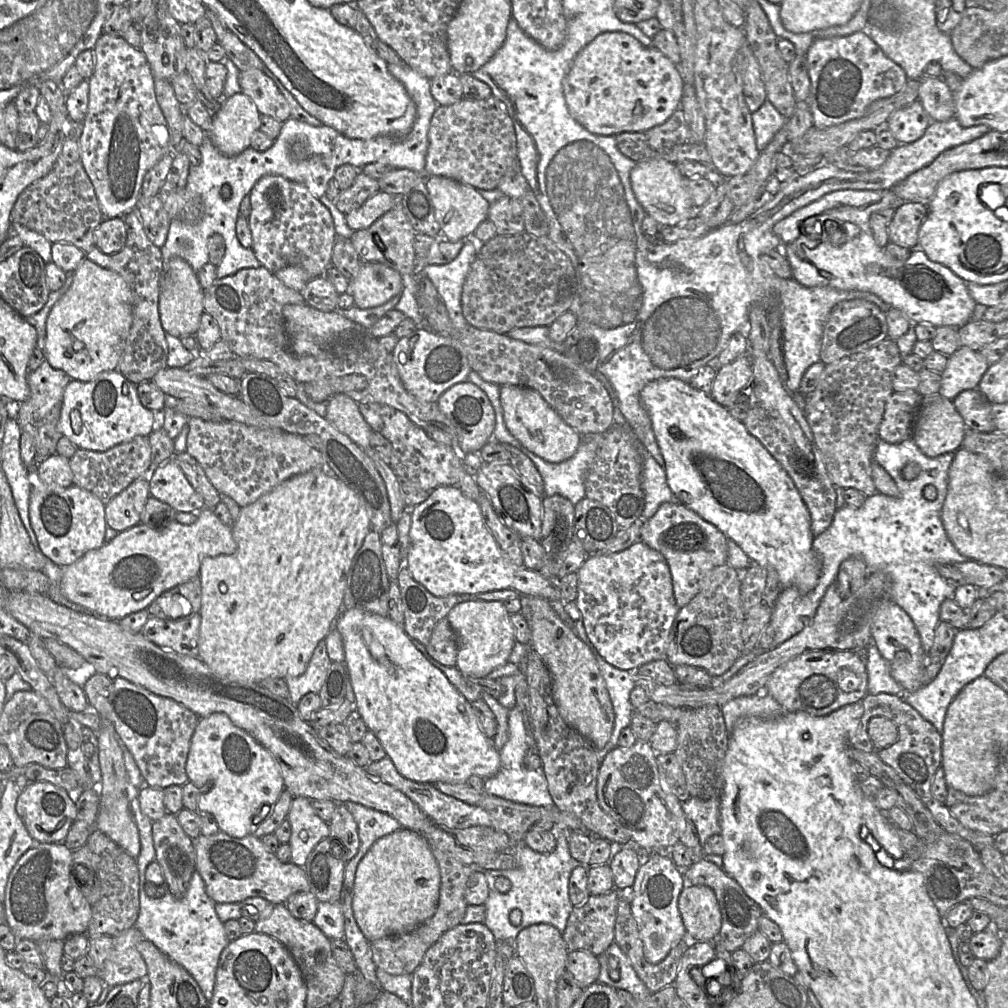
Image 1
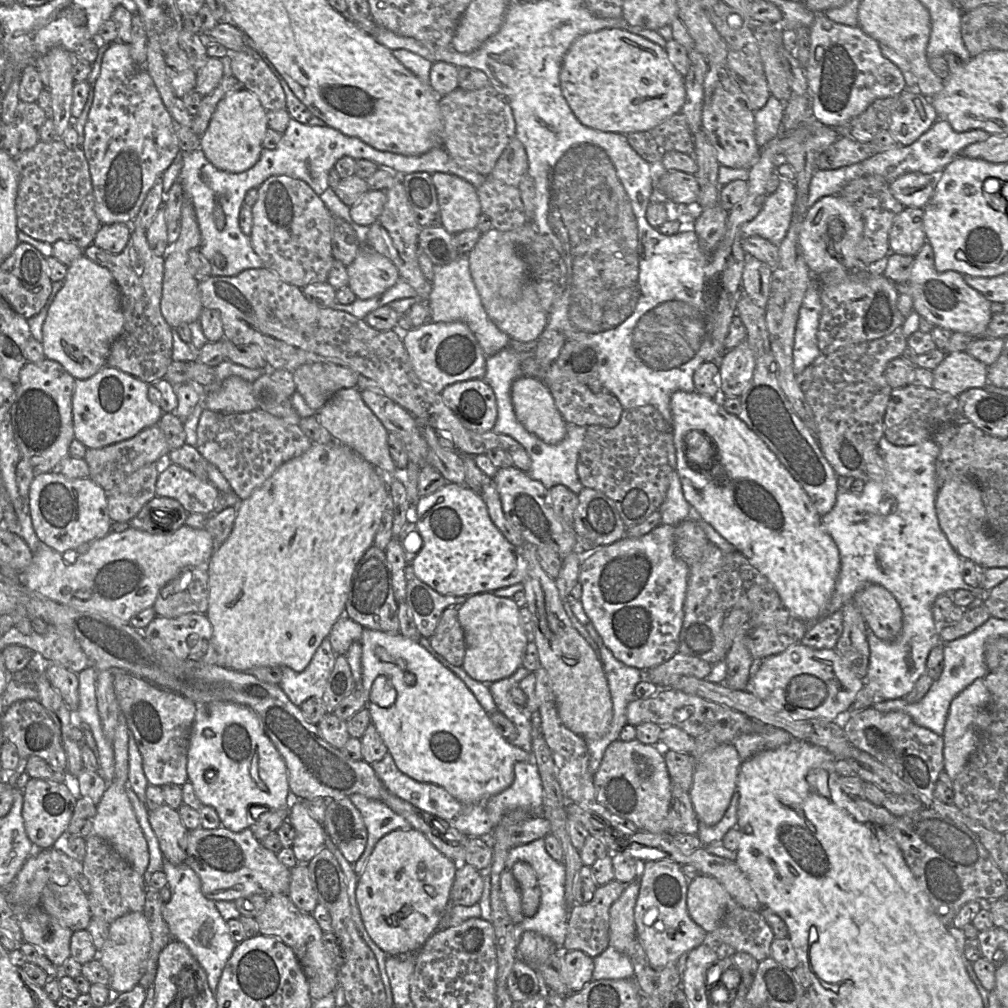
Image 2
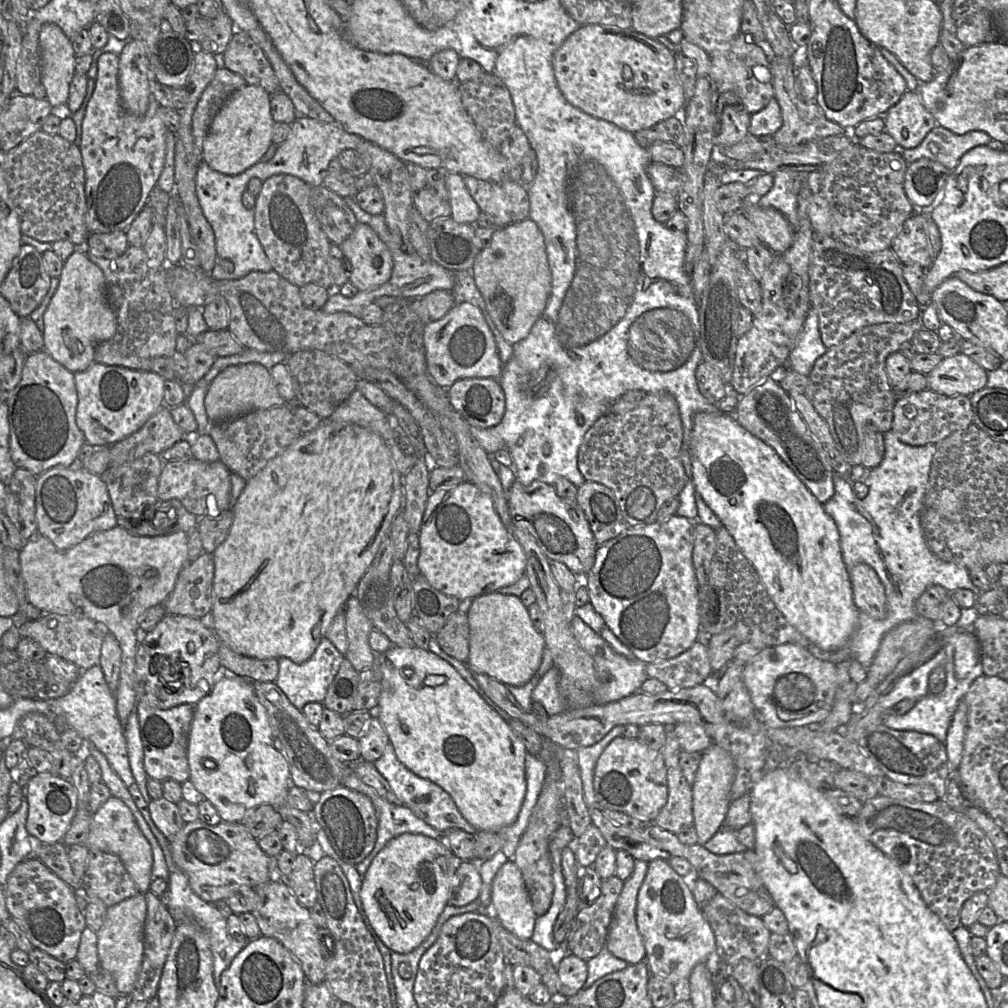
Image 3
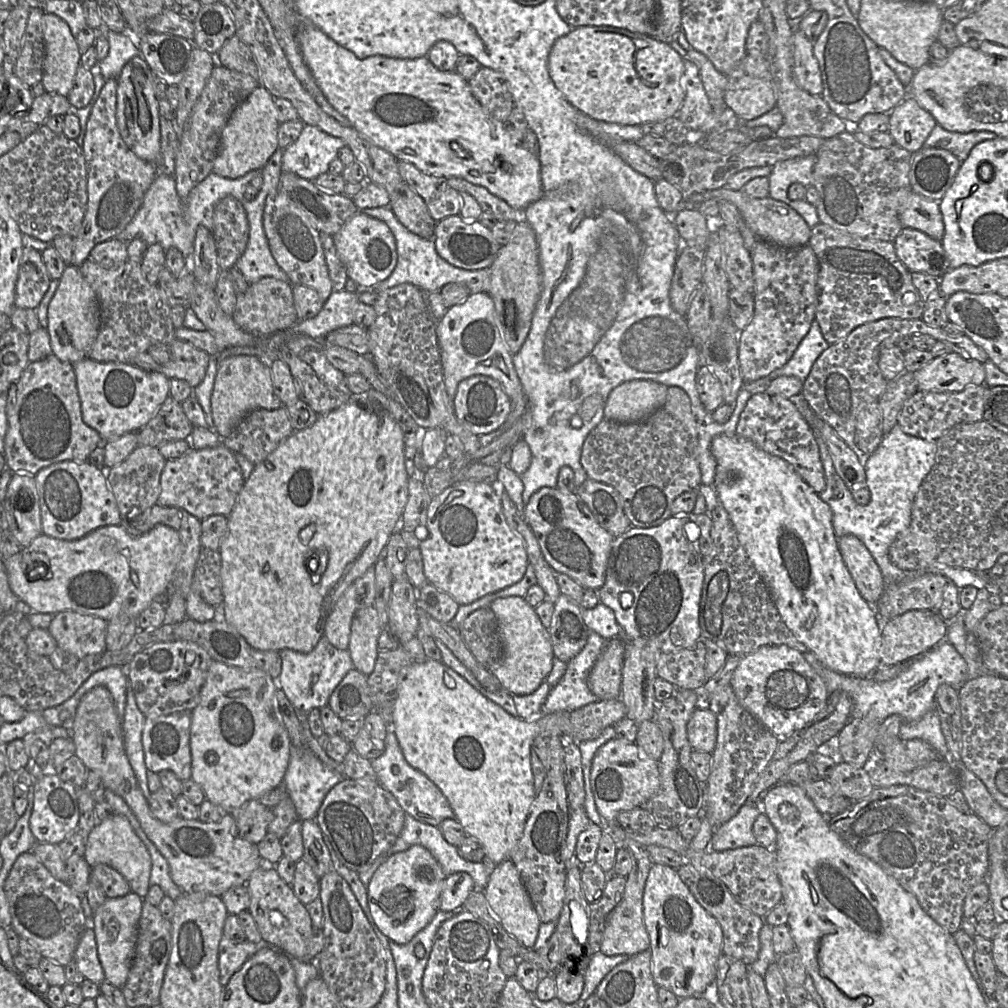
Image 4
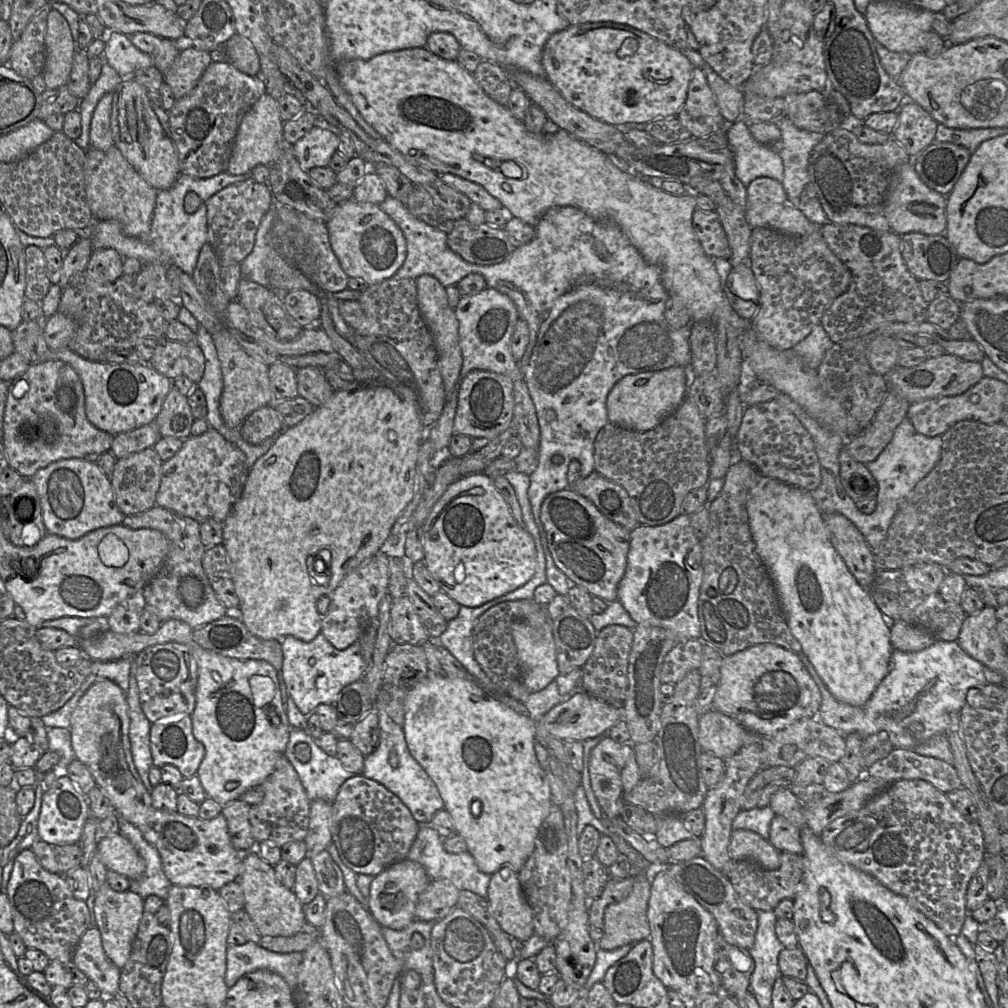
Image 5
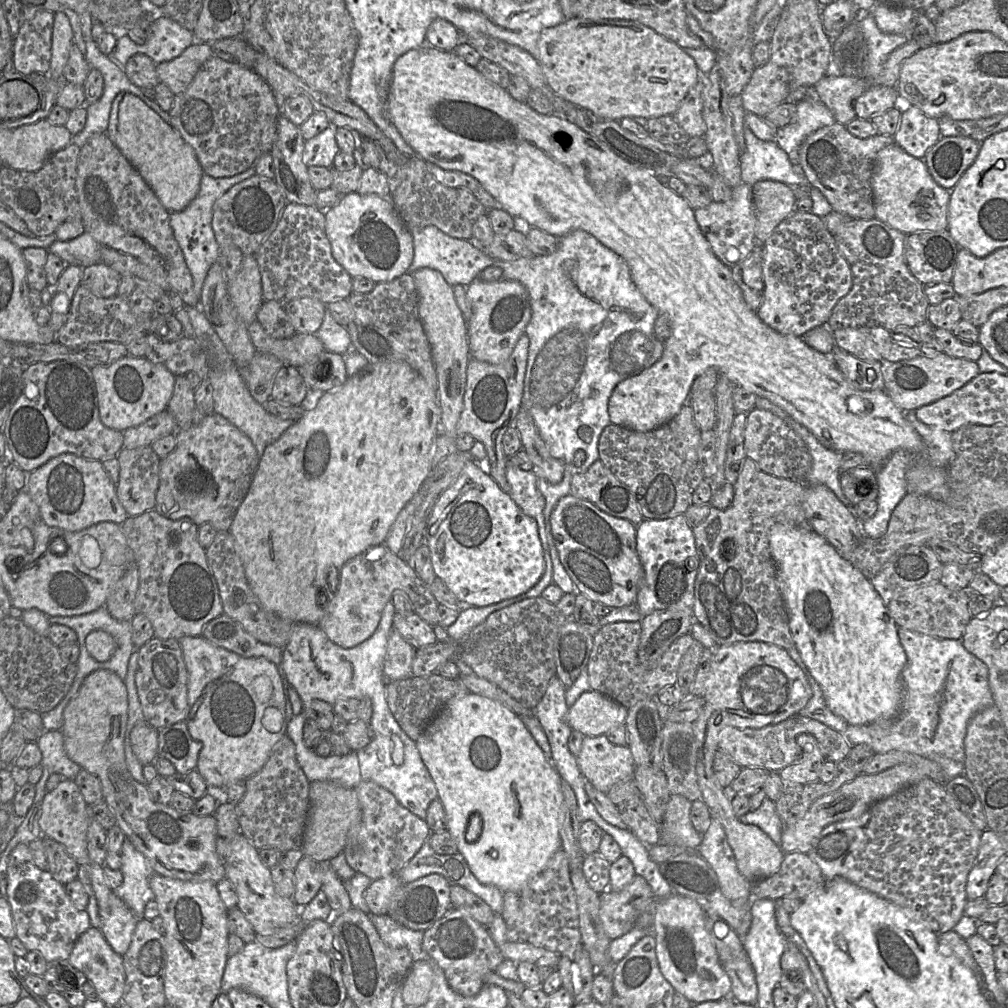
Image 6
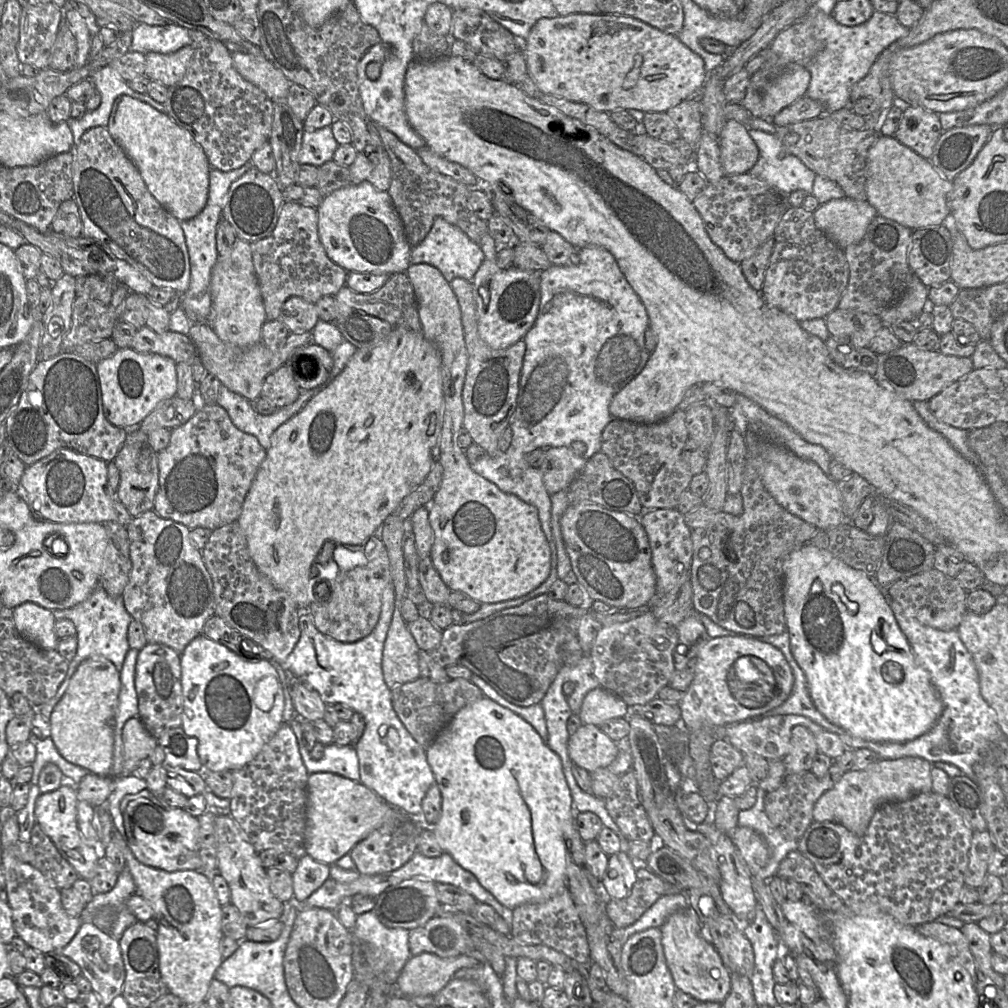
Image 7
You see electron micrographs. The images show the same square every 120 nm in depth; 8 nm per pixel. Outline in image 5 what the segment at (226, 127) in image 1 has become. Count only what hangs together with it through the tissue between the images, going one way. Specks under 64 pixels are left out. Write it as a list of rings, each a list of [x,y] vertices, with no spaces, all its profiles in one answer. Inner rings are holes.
[[[265,93],[245,114],[239,125],[226,172],[231,175],[242,175],[251,172],[257,165],[269,166],[283,139],[283,124],[278,102],[270,94]]]

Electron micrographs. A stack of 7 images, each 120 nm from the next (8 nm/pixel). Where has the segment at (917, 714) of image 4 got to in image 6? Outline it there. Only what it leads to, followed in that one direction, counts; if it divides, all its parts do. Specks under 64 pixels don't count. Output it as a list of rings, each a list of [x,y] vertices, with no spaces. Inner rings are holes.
[[[898,627],[898,637],[906,653],[907,662],[902,671],[904,698],[896,716],[865,725],[852,725],[835,715],[825,702],[825,710],[822,710],[824,714],[819,711],[819,716],[813,715],[808,716],[808,718],[817,720],[836,730],[844,736],[851,746],[867,744],[875,753],[901,750],[924,757],[928,757],[931,754],[939,754],[964,763],[964,740],[970,719],[977,712],[995,704],[989,685],[987,665],[968,652],[960,639],[936,638],[901,627]]]

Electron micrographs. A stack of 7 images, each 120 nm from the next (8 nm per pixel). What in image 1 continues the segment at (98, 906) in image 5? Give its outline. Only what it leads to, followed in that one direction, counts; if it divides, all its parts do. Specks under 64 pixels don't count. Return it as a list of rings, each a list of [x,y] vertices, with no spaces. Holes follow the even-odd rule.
[[[131,927],[113,937],[113,946],[104,968],[98,973],[105,986],[126,984],[134,980],[145,980],[147,966],[136,945],[144,937]]]

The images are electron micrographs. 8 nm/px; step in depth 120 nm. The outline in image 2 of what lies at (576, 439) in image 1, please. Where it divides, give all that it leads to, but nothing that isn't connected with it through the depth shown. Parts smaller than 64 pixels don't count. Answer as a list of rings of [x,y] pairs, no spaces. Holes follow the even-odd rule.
[[[529,377],[517,378],[511,386],[511,400],[517,420],[529,433],[549,445],[564,439],[566,421],[544,383]]]

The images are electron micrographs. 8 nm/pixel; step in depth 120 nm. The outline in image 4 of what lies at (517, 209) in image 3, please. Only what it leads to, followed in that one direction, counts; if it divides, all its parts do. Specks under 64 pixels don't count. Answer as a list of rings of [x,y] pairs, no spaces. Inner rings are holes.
[[[448,178],[448,184],[459,193],[468,193],[480,205],[485,213],[492,214],[497,221],[517,221],[522,219],[522,212],[512,208],[501,198],[490,193],[480,185],[472,184],[462,178]]]

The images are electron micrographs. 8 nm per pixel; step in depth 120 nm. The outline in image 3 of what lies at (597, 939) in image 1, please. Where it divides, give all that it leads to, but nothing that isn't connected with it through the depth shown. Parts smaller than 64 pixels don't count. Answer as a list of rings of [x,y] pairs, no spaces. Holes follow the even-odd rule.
[[[616,875],[602,880],[599,898],[592,905],[581,907],[572,921],[572,929],[567,936],[569,953],[587,961],[605,947],[623,885],[624,881]]]

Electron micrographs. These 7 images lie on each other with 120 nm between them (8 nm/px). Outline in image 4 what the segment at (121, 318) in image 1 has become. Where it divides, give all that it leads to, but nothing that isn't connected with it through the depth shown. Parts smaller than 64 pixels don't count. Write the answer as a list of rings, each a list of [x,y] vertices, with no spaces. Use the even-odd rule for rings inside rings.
[[[66,265],[57,290],[49,303],[47,317],[46,330],[50,338],[51,354],[68,363],[86,358],[98,335],[100,314],[96,295],[82,276],[79,267]]]

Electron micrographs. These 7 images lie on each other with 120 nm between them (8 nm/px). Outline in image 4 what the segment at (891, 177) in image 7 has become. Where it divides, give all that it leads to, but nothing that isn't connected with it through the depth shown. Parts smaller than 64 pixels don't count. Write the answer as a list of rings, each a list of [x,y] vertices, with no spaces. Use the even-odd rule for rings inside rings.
[[[911,191],[902,205],[899,218],[903,228],[920,230],[939,241],[944,236],[944,222],[939,201],[930,200]]]

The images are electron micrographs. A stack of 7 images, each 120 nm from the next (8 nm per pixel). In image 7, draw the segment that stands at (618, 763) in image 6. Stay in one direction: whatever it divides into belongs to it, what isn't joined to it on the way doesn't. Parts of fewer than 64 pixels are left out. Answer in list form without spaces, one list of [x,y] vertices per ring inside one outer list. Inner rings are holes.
[[[581,724],[578,730],[569,736],[568,753],[572,762],[588,772],[597,768],[607,768],[617,757],[619,745],[606,735],[601,727],[593,724]]]

